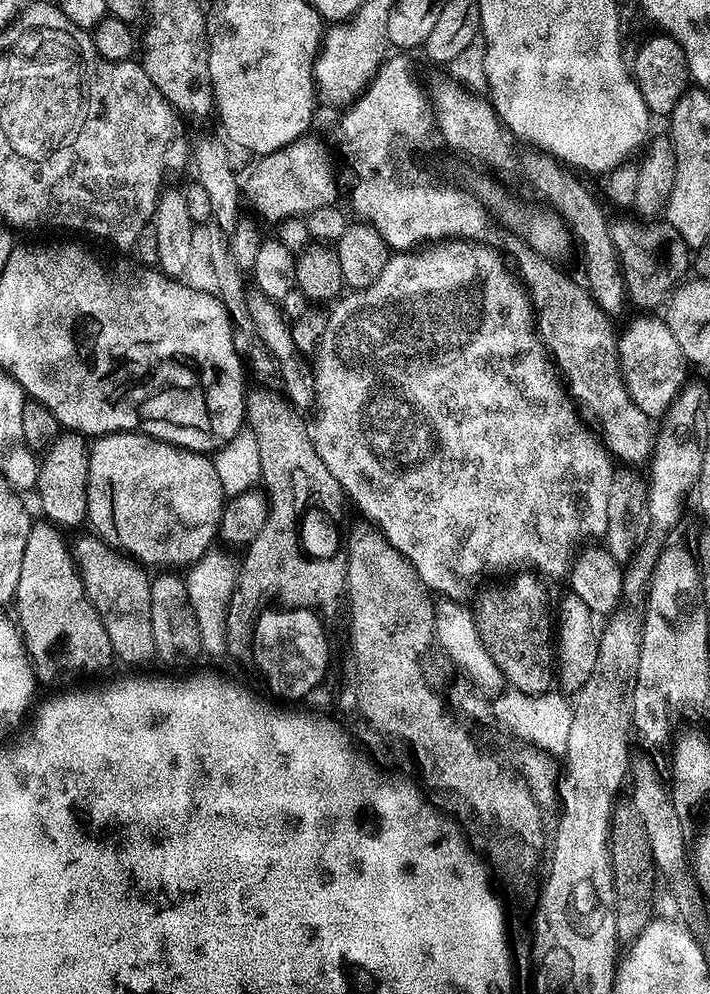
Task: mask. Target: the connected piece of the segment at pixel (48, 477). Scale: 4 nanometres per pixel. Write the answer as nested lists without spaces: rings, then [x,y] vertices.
[[[64,430],[48,445],[39,461],[40,473],[34,492],[40,495],[40,508],[45,512],[41,513],[61,529],[76,528],[87,521],[89,451],[89,441],[81,433]]]

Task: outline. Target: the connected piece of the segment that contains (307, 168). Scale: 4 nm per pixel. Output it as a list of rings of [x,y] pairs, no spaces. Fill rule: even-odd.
[[[305,134],[268,156],[255,161],[252,173],[242,184],[243,195],[256,207],[257,217],[265,216],[271,222],[279,222],[307,213],[320,204],[327,204],[332,197],[332,164],[328,152],[320,140]],[[260,215],[260,216],[259,216]]]

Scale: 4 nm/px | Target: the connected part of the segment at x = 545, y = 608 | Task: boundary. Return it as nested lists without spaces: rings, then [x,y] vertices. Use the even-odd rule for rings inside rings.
[[[520,570],[513,576],[516,577],[501,588],[484,588],[475,593],[474,613],[477,630],[507,683],[513,689],[525,692],[529,696],[538,696],[549,691],[554,684],[554,604],[553,601],[552,604],[548,601],[548,588],[543,584],[545,581],[535,571]]]

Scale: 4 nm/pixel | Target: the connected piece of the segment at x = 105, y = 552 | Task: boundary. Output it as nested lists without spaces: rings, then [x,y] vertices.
[[[95,534],[80,536],[71,545],[72,560],[80,572],[88,600],[102,618],[112,643],[113,657],[128,664],[144,664],[153,659],[156,647],[150,630],[150,586],[152,576],[145,565],[113,548]]]

